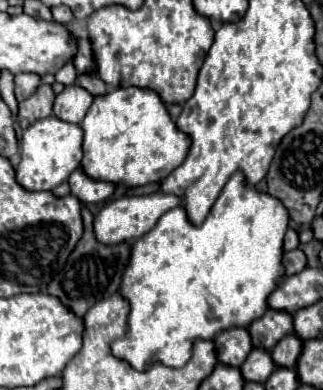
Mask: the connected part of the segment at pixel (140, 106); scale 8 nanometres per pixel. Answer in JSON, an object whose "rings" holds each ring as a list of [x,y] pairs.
{"rings":[[[119,88],[111,90],[103,96],[95,96],[91,108],[87,110],[87,116],[81,122],[81,128],[85,132],[83,140],[83,160],[81,168],[83,172],[97,182],[111,182],[115,186],[145,186],[151,182],[159,182],[165,178],[171,170],[175,170],[183,158],[187,156],[187,150],[191,146],[187,134],[179,132],[171,116],[167,114],[165,104],[161,102],[159,94],[147,88]]]}

